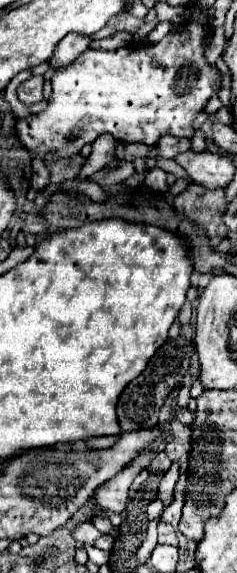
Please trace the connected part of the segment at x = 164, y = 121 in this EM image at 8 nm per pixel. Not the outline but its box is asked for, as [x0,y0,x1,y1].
[16,22,220,158]

